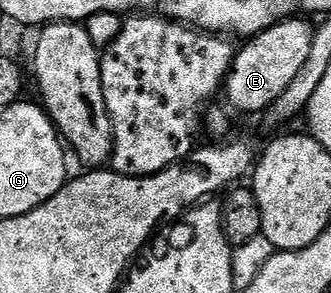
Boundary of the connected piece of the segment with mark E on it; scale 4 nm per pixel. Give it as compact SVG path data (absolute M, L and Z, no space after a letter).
M292 17L275 23L260 35L250 36L244 42L247 44L236 50L235 60L231 63L231 70L225 80L226 106L232 112L244 111L247 115L258 116L266 111L269 105L273 105L273 101L277 101L281 93L285 93L286 87L297 78L298 71L305 66L309 49L313 46L315 27L306 21L308 22L303 17Z

